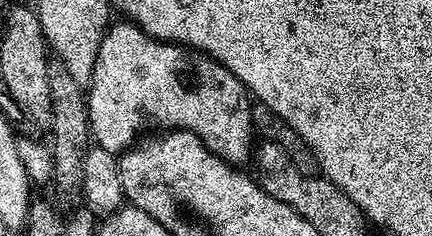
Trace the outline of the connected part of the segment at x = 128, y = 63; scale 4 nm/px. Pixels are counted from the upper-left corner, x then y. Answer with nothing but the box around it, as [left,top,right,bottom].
[86,21,254,160]

